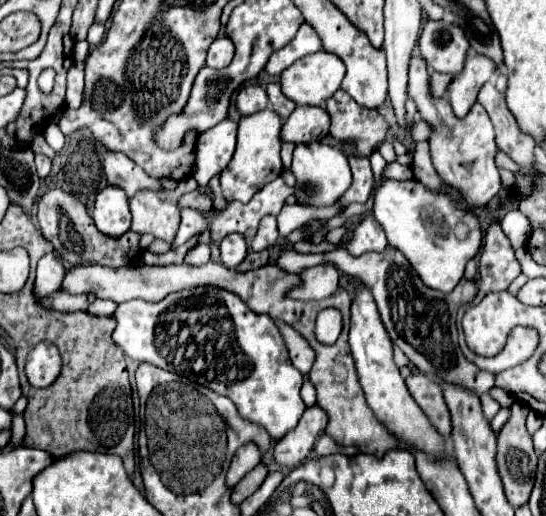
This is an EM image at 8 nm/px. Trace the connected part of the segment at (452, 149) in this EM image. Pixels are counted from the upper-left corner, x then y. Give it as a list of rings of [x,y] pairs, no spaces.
[[[414,52],[410,62],[410,74],[408,74],[408,98],[412,98],[418,106],[418,112],[422,114],[422,120],[426,120],[434,132],[430,136],[430,156],[436,174],[442,182],[452,186],[462,194],[462,198],[478,208],[488,206],[492,198],[500,192],[500,176],[498,168],[494,164],[494,156],[498,152],[494,142],[494,128],[488,120],[488,114],[480,104],[476,102],[472,110],[466,114],[466,118],[456,118],[446,98],[432,98],[428,92],[428,66],[424,60]]]

